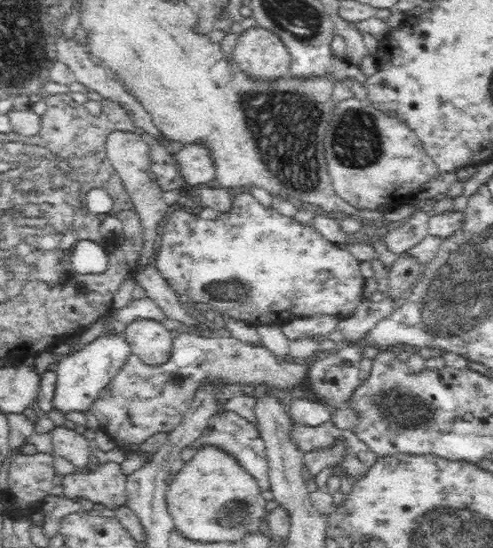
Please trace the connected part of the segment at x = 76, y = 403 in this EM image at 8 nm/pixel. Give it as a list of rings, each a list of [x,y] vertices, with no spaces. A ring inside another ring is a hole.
[[[124,335],[117,337],[100,336],[93,342],[83,346],[82,350],[62,355],[53,353],[53,362],[57,366],[56,387],[54,388],[53,409],[61,414],[69,412],[84,412],[92,410],[92,405],[99,398],[99,392],[107,386],[119,370],[119,365],[131,354]]]

